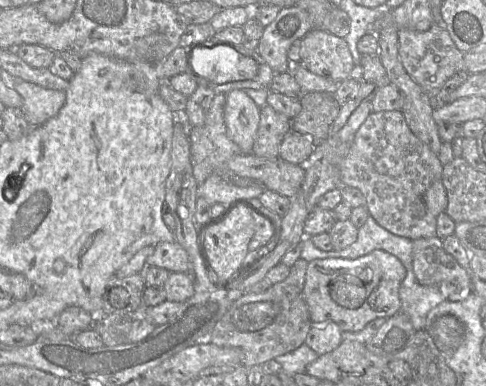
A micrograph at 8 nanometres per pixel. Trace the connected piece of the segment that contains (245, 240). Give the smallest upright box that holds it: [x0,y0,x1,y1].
[205,205,254,280]

